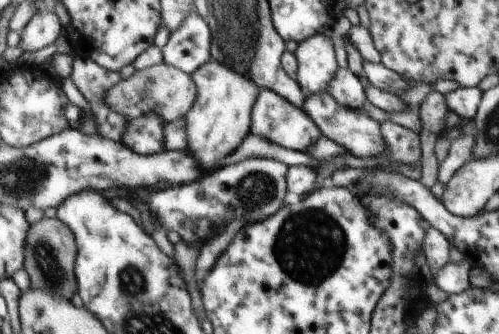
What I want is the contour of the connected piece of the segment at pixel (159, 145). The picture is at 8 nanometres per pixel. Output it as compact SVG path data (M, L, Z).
M156 113L129 119L122 142L141 155L163 153L165 148L165 120Z

